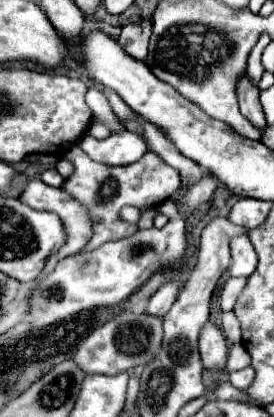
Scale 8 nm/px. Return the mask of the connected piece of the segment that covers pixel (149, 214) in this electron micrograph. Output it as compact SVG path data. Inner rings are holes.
M143 207L141 208L141 219L138 224L139 229L148 229L153 226L153 220L156 215L156 207Z

